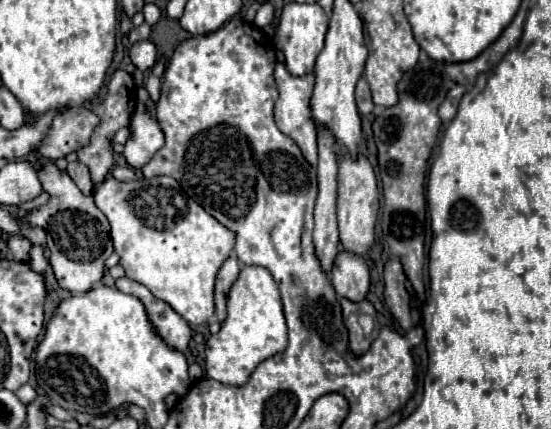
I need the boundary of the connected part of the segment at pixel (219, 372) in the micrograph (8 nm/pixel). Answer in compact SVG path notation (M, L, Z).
M245 265L227 293L227 317L219 333L205 343L205 371L211 379L229 385L243 385L253 369L287 347L287 325L283 317L277 283L265 267Z

